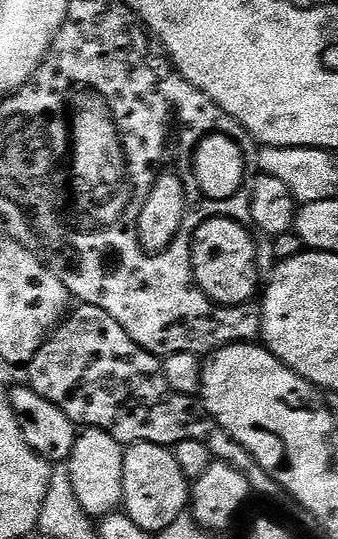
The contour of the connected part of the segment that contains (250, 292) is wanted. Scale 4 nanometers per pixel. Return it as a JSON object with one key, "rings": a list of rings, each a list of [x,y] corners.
{"rings":[[[228,217],[202,220],[191,243],[191,265],[196,288],[212,303],[223,307],[241,307],[258,294],[261,287],[257,271],[257,249],[250,233]]]}

